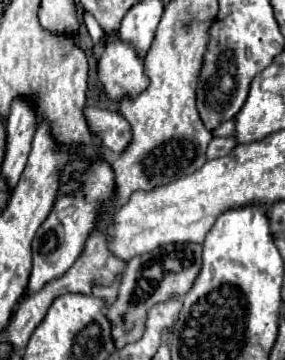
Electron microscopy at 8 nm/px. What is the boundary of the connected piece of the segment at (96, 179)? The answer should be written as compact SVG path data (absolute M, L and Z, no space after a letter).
M106 160L94 162L90 166L90 170L86 170L86 174L80 174L80 182L82 182L82 186L76 194L60 196L56 200L52 212L48 214L48 218L44 220L44 224L36 232L36 238L32 242L32 256L34 256L32 274L30 274L28 286L26 286L26 290L28 290L26 296L40 292L50 280L66 274L66 270L80 256L84 242L96 224L98 206L102 202L110 200L114 194L114 172Z

